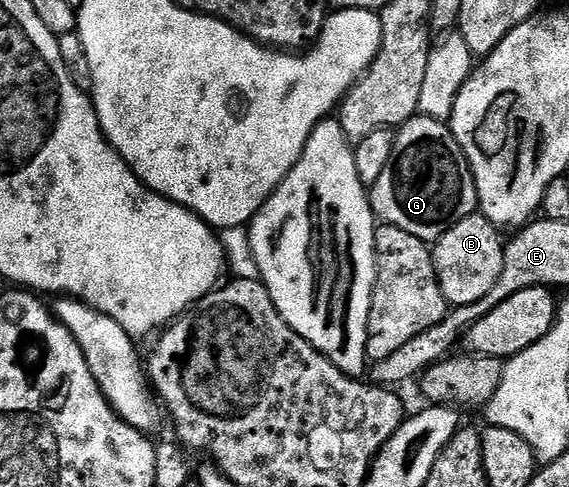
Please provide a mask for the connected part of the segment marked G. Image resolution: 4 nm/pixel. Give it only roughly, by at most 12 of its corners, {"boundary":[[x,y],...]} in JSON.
{"boundary":[[439,117],[396,130],[370,187],[381,223],[435,244],[477,213],[474,176]]}

